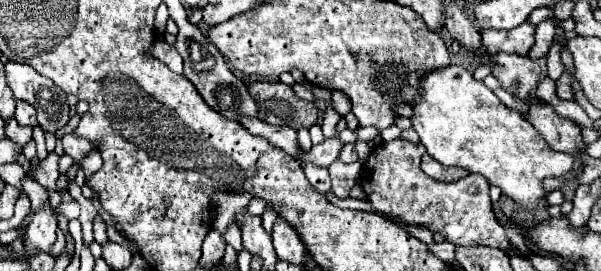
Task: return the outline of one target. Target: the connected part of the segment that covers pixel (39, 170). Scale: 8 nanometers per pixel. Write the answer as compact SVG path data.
M52 152L52 154L48 154L44 160L40 160L40 164L38 164L36 168L32 168L23 153L19 154L17 158L17 162L22 165L25 172L34 174L34 180L48 190L48 200L50 200L52 208L58 208L58 206L62 204L60 194L56 194L56 180L58 180L58 176L60 176L60 172L58 172L58 160L60 160L60 158L56 156L56 152Z

